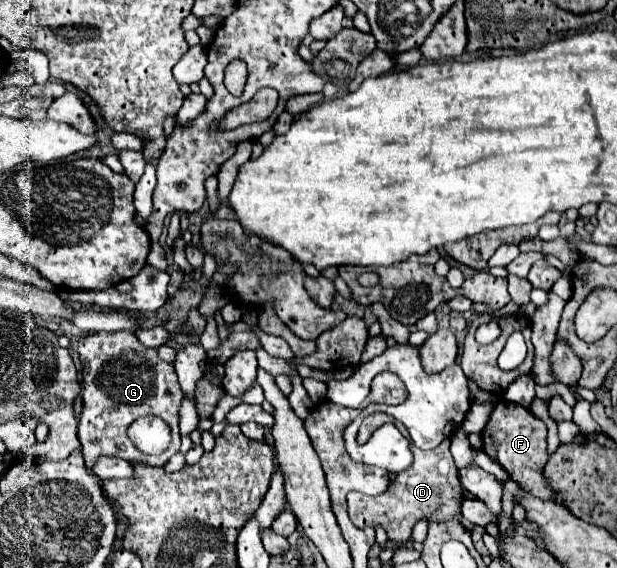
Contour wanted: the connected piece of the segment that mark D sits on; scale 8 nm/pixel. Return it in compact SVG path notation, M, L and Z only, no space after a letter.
M445 439L437 449L431 451L421 451L411 443L411 451L415 455L415 461L411 463L411 467L395 475L395 479L391 481L389 489L383 495L369 497L357 491L347 493L347 509L355 527L367 527L367 525L375 527L375 523L379 523L385 527L389 541L401 543L411 540L413 525L423 517L431 521L461 519L457 515L461 507L461 487L457 467L449 451L449 439Z

